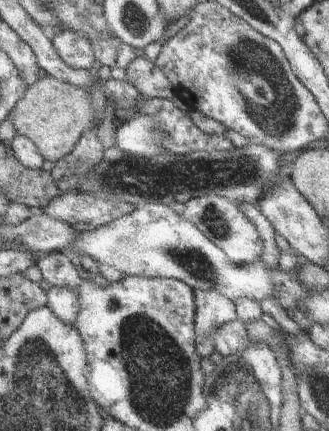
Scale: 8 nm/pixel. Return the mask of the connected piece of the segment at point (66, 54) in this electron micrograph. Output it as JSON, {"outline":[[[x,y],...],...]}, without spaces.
{"outline":[[[68,29],[51,37],[58,56],[69,67],[89,69],[97,64],[90,40],[78,31]]]}

